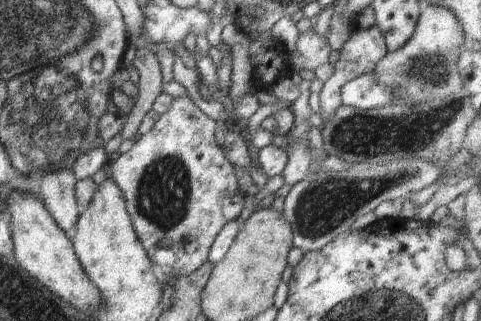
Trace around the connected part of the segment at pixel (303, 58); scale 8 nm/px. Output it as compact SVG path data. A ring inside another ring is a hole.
M311 28L307 32L299 34L295 51L285 57L289 58L289 64L291 64L291 68L295 68L295 72L297 70L315 71L317 68L329 64L331 51L326 38L317 36Z

